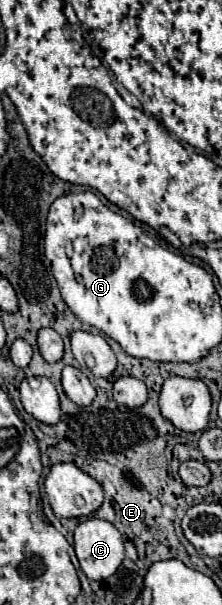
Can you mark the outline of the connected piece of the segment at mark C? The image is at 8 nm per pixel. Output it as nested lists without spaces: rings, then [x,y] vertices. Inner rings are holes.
[[[89,518],[77,526],[73,548],[89,580],[113,576],[125,558],[123,536],[111,522],[99,518]]]

